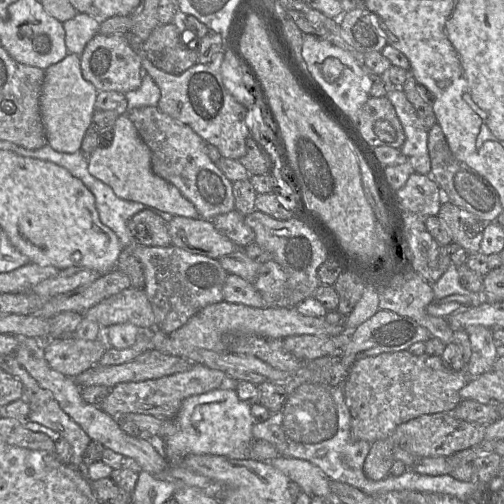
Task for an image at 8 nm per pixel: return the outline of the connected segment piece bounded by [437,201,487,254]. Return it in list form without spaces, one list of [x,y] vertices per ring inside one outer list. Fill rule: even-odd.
[[[450,201],[441,204],[437,216],[445,225],[453,242],[461,245],[469,254],[480,252],[486,222]]]

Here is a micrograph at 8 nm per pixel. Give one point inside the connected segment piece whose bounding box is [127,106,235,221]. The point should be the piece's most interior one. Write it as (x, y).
(178, 155)

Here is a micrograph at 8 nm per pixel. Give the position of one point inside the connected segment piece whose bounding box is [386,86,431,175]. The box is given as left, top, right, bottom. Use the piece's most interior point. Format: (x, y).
(415, 148)

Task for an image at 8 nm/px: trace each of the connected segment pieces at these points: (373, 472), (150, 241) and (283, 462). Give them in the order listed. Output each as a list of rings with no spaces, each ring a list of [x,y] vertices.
[[[391,436],[372,443],[364,462],[364,473],[367,478],[378,481],[386,478],[395,461],[393,449],[395,443]]]
[[[142,210],[132,216],[127,227],[134,239],[134,244],[151,247],[172,245],[168,222],[150,210]]]
[[[282,456],[265,461],[284,473],[290,481],[297,483],[302,491],[310,496],[322,496],[336,501],[330,489],[331,480],[322,469],[314,464]]]

